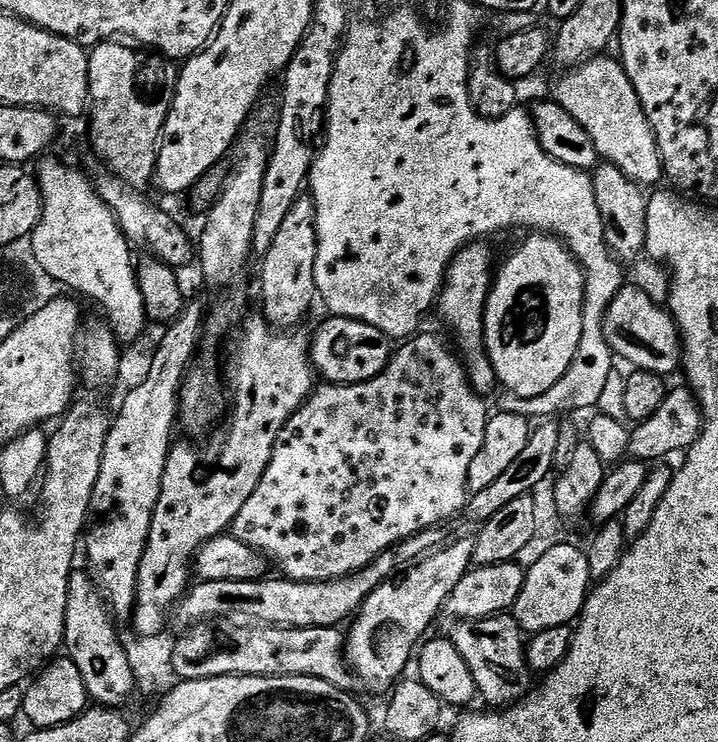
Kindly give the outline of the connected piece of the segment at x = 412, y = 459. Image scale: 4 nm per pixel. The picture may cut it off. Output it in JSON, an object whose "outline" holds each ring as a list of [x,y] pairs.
{"outline":[[[427,330],[411,337],[395,349],[388,364],[372,380],[362,384],[328,384],[317,387],[309,396],[308,401],[299,408],[282,426],[278,434],[278,442],[274,446],[274,454],[270,458],[270,466],[266,466],[266,474],[262,474],[262,482],[246,498],[242,510],[238,510],[238,518],[234,518],[230,532],[238,542],[259,552],[265,560],[271,562],[281,577],[295,580],[298,583],[326,582],[340,580],[344,576],[353,576],[366,566],[375,562],[387,548],[401,544],[419,532],[428,528],[444,526],[447,520],[459,517],[463,513],[469,498],[468,471],[470,462],[478,458],[478,450],[482,450],[482,438],[486,438],[486,426],[490,419],[490,411],[484,405],[485,397],[477,394],[468,383],[468,373],[461,357],[451,347],[447,348],[436,336],[431,336]]]}

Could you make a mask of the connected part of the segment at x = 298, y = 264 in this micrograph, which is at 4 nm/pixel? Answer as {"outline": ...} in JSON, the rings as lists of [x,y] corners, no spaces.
{"outline":[[[302,194],[290,206],[286,219],[278,229],[270,250],[260,263],[260,304],[262,315],[269,324],[280,330],[292,330],[308,316],[312,300],[317,299],[314,262],[318,258],[318,234],[316,233],[316,207],[311,195]]]}

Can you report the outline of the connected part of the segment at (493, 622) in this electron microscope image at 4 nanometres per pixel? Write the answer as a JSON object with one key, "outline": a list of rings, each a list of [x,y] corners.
{"outline":[[[512,614],[502,616],[491,616],[485,620],[462,620],[451,625],[450,638],[454,646],[458,646],[458,654],[466,658],[466,666],[470,666],[470,674],[474,674],[476,691],[479,699],[485,700],[488,706],[511,706],[523,696],[528,695],[534,684],[534,673],[529,670],[528,663],[524,657],[526,647],[526,636],[516,617]]]}

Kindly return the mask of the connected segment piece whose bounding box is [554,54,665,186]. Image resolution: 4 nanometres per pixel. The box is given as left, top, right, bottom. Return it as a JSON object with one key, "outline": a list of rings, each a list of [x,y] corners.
{"outline":[[[601,54],[565,71],[556,84],[554,99],[557,104],[590,134],[596,155],[601,161],[613,164],[630,182],[639,186],[656,184],[665,179],[664,163],[654,138],[654,130],[642,110],[642,102],[619,59]]]}

